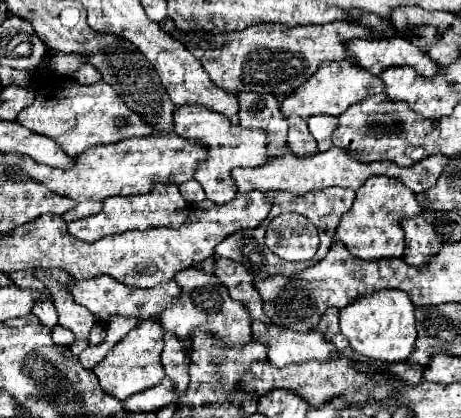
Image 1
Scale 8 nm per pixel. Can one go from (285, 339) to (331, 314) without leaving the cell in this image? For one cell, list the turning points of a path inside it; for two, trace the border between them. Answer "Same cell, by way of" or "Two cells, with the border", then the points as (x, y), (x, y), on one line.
Two cells, with the border (317, 330), (319, 330), (319, 332), (322, 332), (322, 335), (326, 338), (326, 341), (329, 341), (329, 344), (334, 345), (334, 347), (341, 354)

